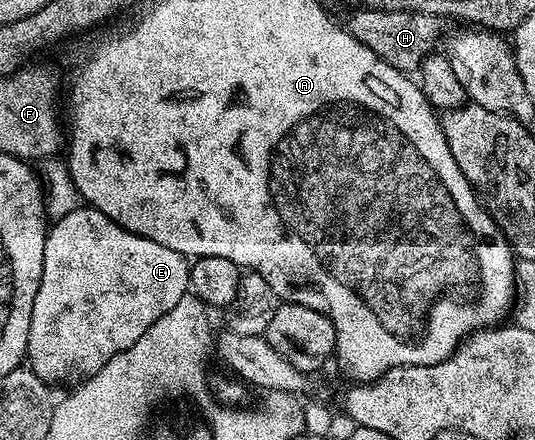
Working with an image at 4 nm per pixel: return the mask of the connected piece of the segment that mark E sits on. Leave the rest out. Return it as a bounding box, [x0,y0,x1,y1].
[26,206,191,386]

